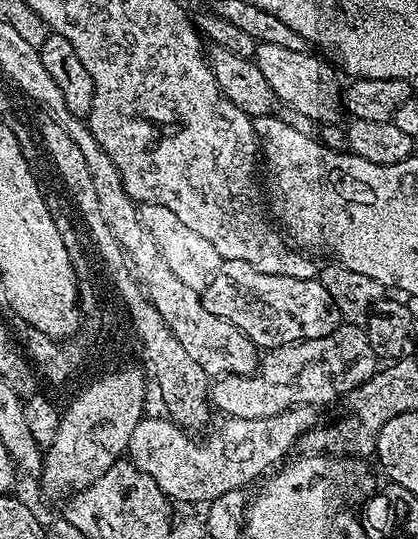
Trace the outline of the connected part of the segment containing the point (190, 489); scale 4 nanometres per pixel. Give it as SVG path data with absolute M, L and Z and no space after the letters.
M295 406L279 412L275 416L265 416L264 419L228 417L212 434L204 433L202 436L192 436L183 427L176 426L166 417L144 416L137 424L137 428L133 428L133 436L129 440L126 453L129 455L129 461L138 470L153 476L153 480L157 480L157 486L167 494L168 499L174 500L176 503L179 501L208 504L217 500L225 492L246 487L247 482L253 481L254 478L262 479L268 471L278 467L288 457L286 454L291 449L296 449L299 439L320 425L319 413L320 411L315 406Z

